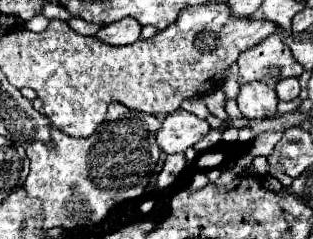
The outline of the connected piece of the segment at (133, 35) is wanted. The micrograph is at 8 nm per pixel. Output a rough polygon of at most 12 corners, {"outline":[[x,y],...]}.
{"outline":[[126,17],[104,25],[96,37],[110,45],[140,39],[142,25]]}

